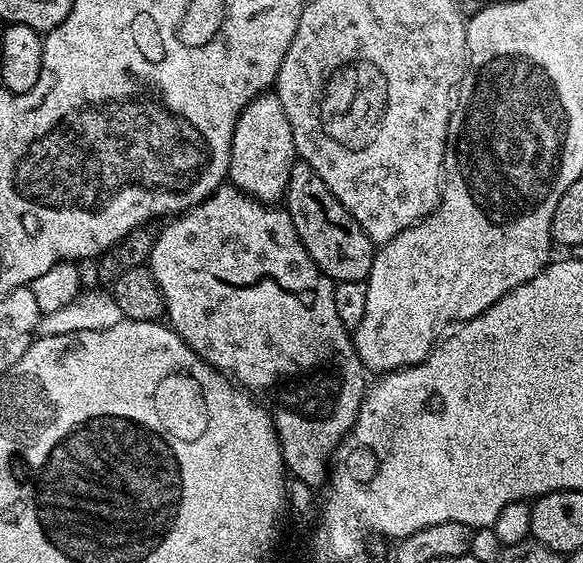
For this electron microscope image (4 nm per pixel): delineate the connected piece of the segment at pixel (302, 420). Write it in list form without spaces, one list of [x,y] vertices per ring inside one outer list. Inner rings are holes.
[[[223,185],[214,190],[214,194],[206,199],[202,203],[196,204],[190,211],[183,211],[181,215],[171,218],[170,223],[166,228],[159,230],[157,232],[157,238],[154,241],[154,248],[152,248],[148,260],[148,268],[153,275],[155,281],[158,283],[159,289],[162,291],[162,296],[165,299],[165,318],[168,320],[168,326],[176,332],[180,338],[182,338],[185,343],[190,346],[191,349],[195,351],[202,359],[206,360],[214,366],[217,371],[223,373],[229,373],[234,382],[238,384],[239,387],[245,389],[251,396],[257,397],[270,412],[270,418],[274,421],[274,428],[278,430],[278,440],[282,446],[282,460],[286,463],[286,470],[295,479],[299,479],[302,482],[309,483],[311,485],[318,485],[318,482],[325,480],[328,475],[328,468],[331,466],[332,460],[335,458],[336,452],[342,445],[343,439],[350,434],[350,430],[354,428],[354,422],[358,416],[358,410],[362,404],[362,398],[366,396],[368,390],[368,372],[365,367],[362,366],[360,357],[356,353],[354,348],[354,340],[352,338],[351,332],[344,326],[340,321],[340,317],[336,317],[336,301],[334,300],[334,283],[324,272],[318,268],[312,261],[312,257],[308,257],[308,253],[304,249],[304,245],[300,241],[300,237],[296,233],[296,229],[292,225],[290,220],[290,215],[278,205],[267,205],[261,203],[258,199],[253,199],[251,195],[246,195],[236,186],[233,185]]]

